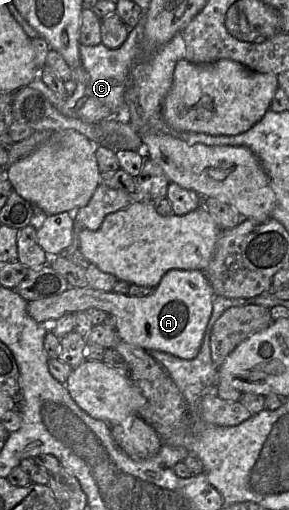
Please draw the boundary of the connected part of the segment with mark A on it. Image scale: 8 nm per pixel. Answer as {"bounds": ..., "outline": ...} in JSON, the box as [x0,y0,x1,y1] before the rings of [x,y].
{"bounds":[27,269,214,360],"outline":[[[171,269],[164,274],[153,293],[148,296],[135,297],[89,287],[69,286],[61,294],[28,301],[27,312],[36,322],[54,326],[56,320],[66,313],[97,308],[115,316],[115,331],[121,341],[145,350],[158,350],[190,360],[200,351],[212,314],[214,295],[204,271]]]}

